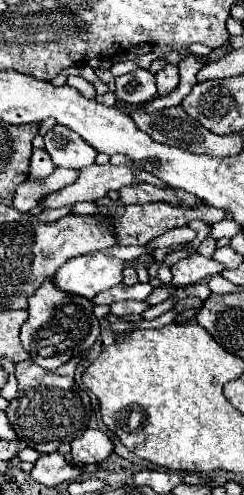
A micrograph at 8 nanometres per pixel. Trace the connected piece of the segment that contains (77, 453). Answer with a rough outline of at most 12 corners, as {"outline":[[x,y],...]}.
{"outline":[[100,429],[70,443],[76,463],[102,463],[114,451]]}

